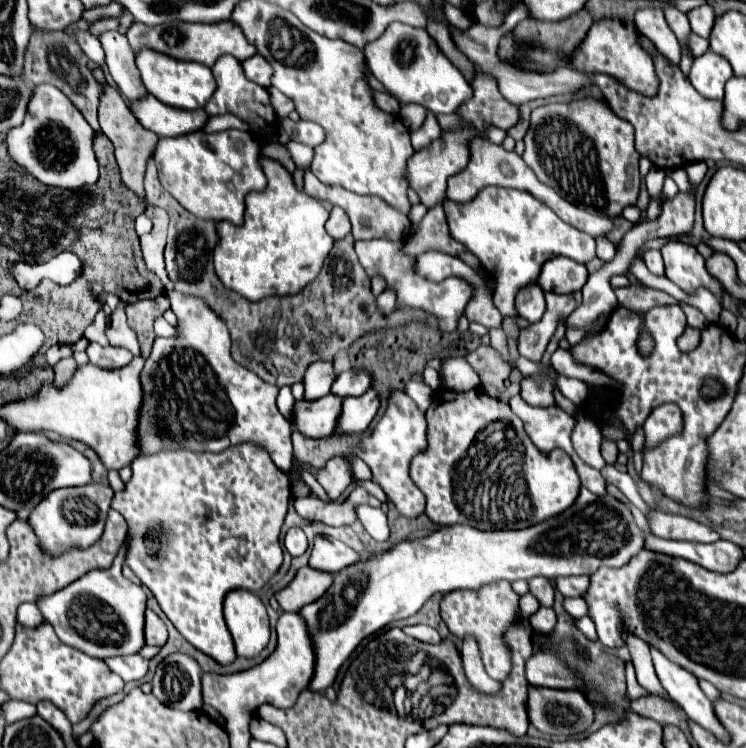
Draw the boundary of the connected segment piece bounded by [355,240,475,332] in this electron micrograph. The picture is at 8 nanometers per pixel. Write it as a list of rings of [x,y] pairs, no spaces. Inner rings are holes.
[[[359,240],[355,242],[355,252],[359,256],[361,266],[369,276],[381,274],[387,280],[387,286],[393,286],[397,290],[397,304],[399,306],[411,306],[411,308],[423,308],[427,312],[433,312],[439,318],[439,328],[445,332],[453,332],[457,328],[457,318],[463,314],[469,300],[475,294],[475,286],[469,284],[463,278],[451,276],[440,283],[423,282],[421,276],[413,272],[415,258],[409,258],[401,254],[401,244],[389,242],[389,240]],[[458,291],[461,294],[458,295]]]

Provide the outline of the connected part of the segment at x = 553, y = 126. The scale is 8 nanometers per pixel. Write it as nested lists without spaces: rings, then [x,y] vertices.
[[[585,96],[569,104],[547,104],[531,112],[529,130],[525,134],[525,164],[535,172],[539,182],[557,190],[567,202],[583,206],[589,212],[599,212],[599,216],[615,218],[629,204],[635,204],[639,194],[639,152],[633,146],[633,128],[627,120],[615,116],[603,98]]]

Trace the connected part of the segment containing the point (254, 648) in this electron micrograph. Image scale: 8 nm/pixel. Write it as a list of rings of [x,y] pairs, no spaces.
[[[231,590],[225,596],[225,622],[227,622],[227,628],[233,636],[237,656],[251,658],[251,656],[257,656],[267,646],[267,642],[269,642],[269,618],[267,618],[267,610],[265,610],[261,598],[255,592]]]

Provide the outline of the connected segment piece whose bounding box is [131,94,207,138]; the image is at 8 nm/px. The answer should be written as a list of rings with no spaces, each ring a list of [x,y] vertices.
[[[145,96],[139,102],[131,104],[135,118],[159,138],[165,136],[181,136],[189,132],[197,132],[207,122],[207,114],[203,110],[179,110],[165,106],[155,96]]]

